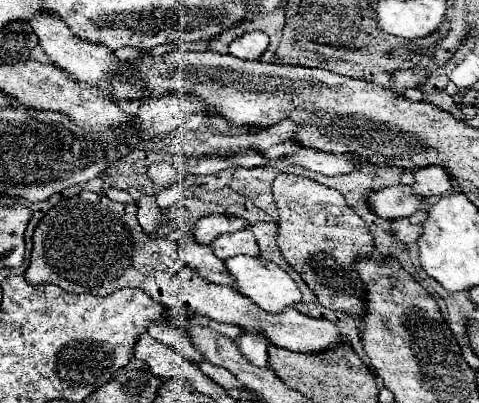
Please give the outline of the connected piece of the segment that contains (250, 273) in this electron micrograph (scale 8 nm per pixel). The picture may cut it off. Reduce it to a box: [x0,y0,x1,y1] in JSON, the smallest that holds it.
[224,256,300,314]

